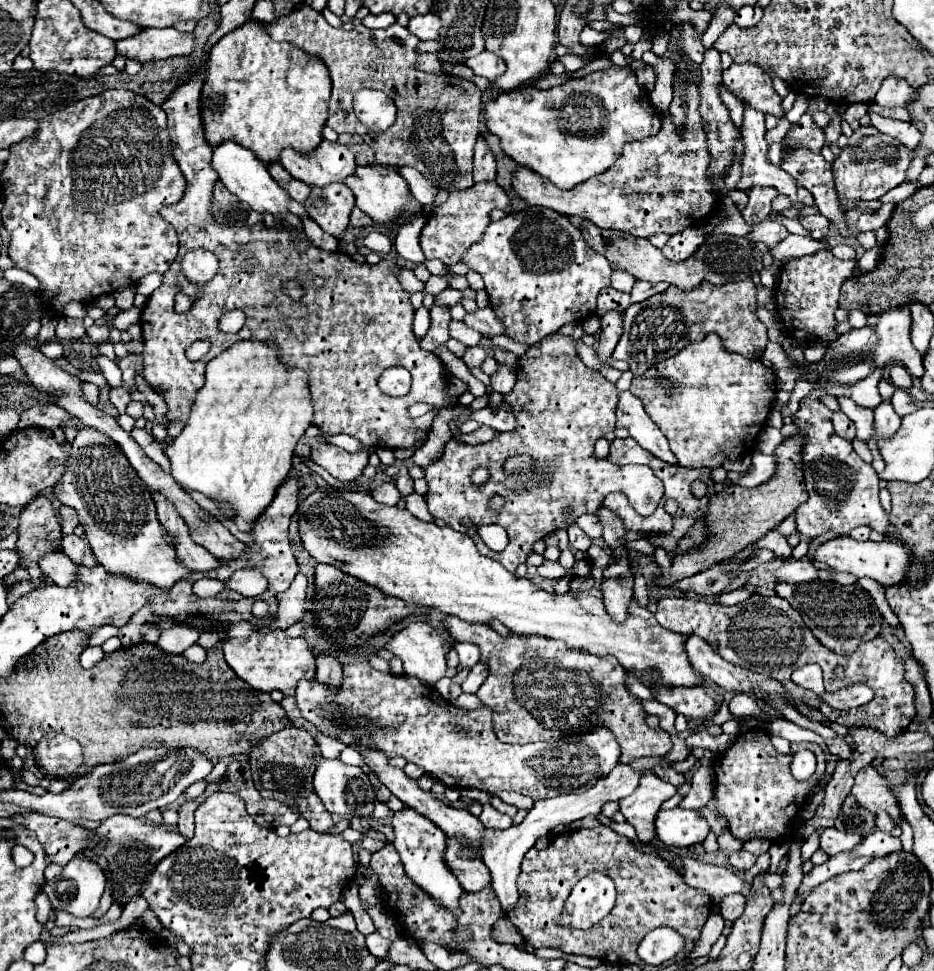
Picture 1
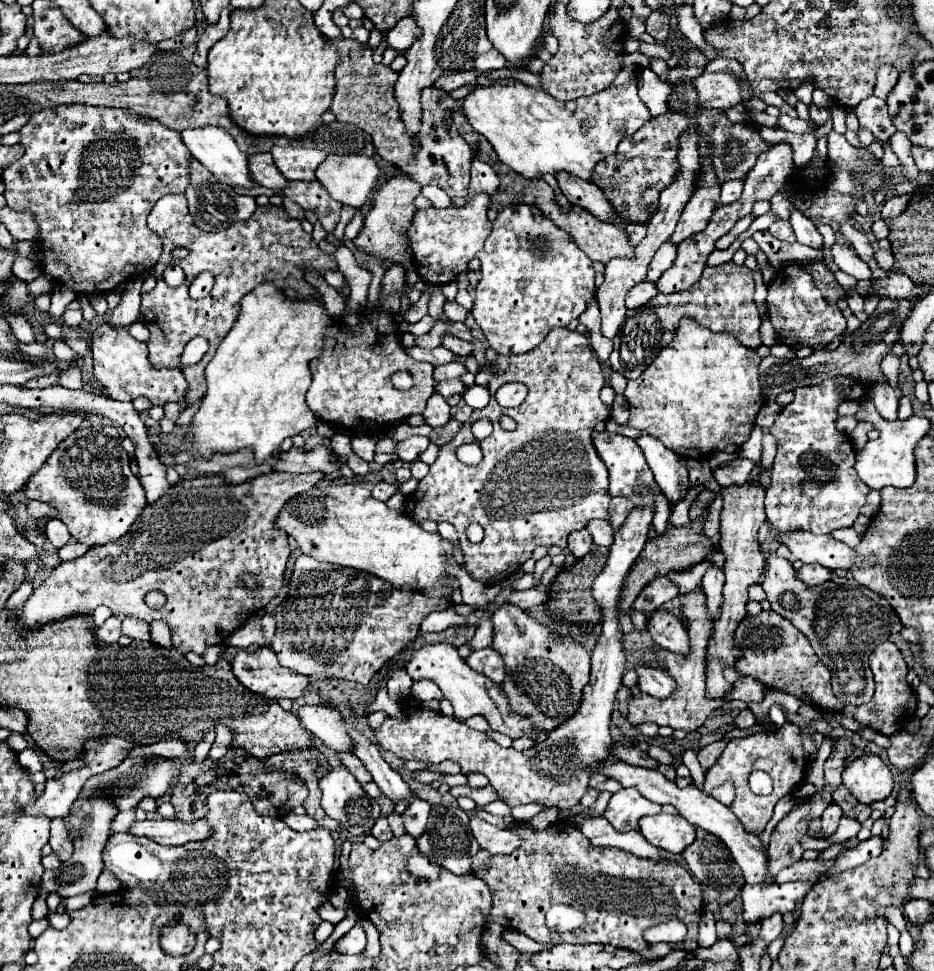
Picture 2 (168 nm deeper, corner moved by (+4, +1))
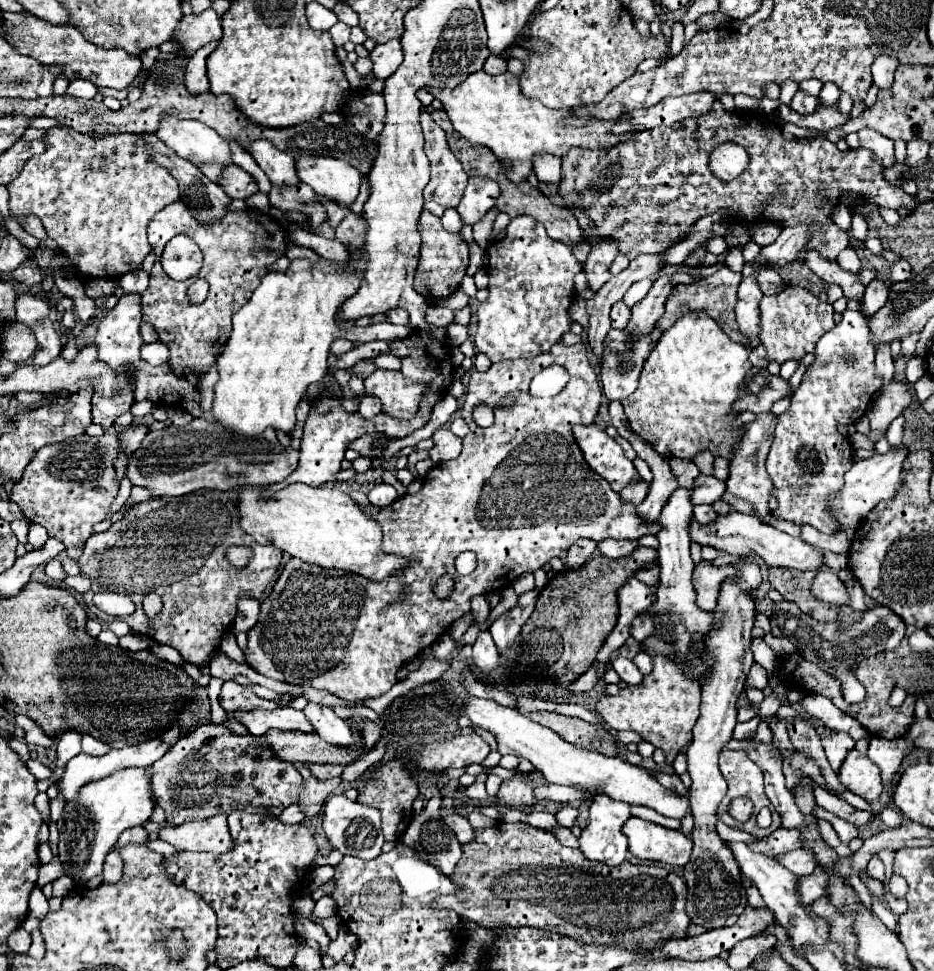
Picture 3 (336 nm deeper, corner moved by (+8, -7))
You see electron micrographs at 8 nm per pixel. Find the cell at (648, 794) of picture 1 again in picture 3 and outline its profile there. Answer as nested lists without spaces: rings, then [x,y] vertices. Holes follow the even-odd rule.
[[[596,795],[592,799],[592,805],[590,805],[590,823],[586,825],[586,829],[578,837],[578,841],[580,841],[578,849],[582,851],[582,855],[590,861],[600,861],[600,863],[606,863],[610,867],[624,863],[624,857],[628,853],[628,841],[622,835],[622,825],[630,819],[630,815],[632,813],[630,813],[628,803],[614,801],[606,795]]]

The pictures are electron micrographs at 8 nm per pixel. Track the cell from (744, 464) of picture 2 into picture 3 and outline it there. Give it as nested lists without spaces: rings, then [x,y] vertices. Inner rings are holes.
[[[698,475],[694,487],[690,489],[690,501],[692,505],[714,503],[722,497],[724,489],[726,489],[724,481],[718,481],[714,475]]]

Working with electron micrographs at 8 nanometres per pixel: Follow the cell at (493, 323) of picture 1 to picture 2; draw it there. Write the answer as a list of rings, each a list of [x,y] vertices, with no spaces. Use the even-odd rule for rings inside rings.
[[[446,301],[444,305],[444,315],[450,319],[450,321],[464,321],[468,311],[464,307],[460,307],[458,303],[452,303],[452,301]]]

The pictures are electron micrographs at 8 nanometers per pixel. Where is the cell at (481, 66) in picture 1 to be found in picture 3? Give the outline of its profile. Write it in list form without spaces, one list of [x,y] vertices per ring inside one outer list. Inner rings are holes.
[[[490,55],[484,63],[484,71],[488,75],[502,75],[506,71],[506,57],[502,55]]]

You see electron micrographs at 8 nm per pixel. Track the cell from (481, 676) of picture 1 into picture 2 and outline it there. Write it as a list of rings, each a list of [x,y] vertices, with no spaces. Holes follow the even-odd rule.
[[[486,647],[482,651],[474,651],[468,659],[466,659],[468,667],[486,675],[490,681],[494,683],[502,683],[504,679],[504,665],[502,665],[502,657],[498,653],[494,653],[494,649]]]

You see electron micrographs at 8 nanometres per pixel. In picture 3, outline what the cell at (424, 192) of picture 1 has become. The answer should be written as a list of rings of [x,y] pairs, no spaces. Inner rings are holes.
[[[446,209],[444,217],[442,217],[442,225],[444,225],[444,229],[450,231],[450,233],[460,233],[462,223],[458,221],[458,213],[456,213],[456,209]]]

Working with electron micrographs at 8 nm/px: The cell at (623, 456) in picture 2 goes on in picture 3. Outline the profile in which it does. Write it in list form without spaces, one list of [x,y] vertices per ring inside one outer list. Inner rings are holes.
[[[574,425],[572,435],[586,459],[586,463],[604,477],[614,491],[622,491],[632,479],[638,477],[632,461],[622,453],[622,447],[596,425]]]

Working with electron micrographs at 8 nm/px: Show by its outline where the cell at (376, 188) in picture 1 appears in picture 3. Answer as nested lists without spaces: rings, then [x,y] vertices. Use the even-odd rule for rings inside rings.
[[[298,157],[296,173],[318,195],[338,199],[340,205],[352,205],[362,181],[362,173],[356,167],[334,157]]]

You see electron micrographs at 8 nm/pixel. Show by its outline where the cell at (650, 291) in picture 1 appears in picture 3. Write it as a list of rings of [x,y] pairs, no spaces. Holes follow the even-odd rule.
[[[620,301],[618,305],[614,305],[610,317],[612,317],[612,327],[614,329],[624,329],[626,327],[626,321],[630,319],[630,309]]]

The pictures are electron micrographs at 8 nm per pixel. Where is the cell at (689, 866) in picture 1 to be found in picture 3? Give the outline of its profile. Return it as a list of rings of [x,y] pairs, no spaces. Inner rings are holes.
[[[554,825],[552,833],[554,833],[554,837],[560,841],[560,845],[564,845],[564,847],[578,847],[578,839],[572,835],[570,829],[566,829],[566,827],[562,827],[562,825]]]

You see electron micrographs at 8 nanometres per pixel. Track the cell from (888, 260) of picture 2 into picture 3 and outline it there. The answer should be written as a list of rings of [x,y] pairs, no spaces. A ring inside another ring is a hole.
[[[900,259],[900,261],[892,267],[892,271],[890,271],[890,273],[892,273],[892,281],[908,281],[910,275],[912,275],[910,269],[912,269],[910,263],[908,263],[906,259]]]

